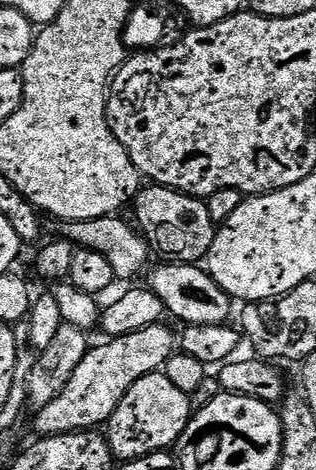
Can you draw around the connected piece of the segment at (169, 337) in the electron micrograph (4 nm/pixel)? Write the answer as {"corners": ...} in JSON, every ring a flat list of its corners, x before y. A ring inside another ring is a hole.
{"corners":[[165,323,153,324,136,334,124,334,107,339,107,344,95,343,84,354,84,362,72,370,68,386,37,413,34,428,39,437,67,435,70,432,88,432,105,425,111,414,120,406,124,394,148,374,165,369,168,358,176,351,176,332]]}

